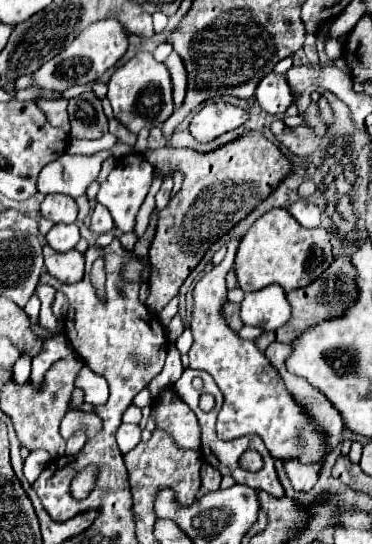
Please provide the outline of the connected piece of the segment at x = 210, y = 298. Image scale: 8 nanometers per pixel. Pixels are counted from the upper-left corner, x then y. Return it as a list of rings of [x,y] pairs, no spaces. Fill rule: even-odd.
[[[230,241],[224,261],[216,265],[210,273],[206,273],[192,291],[194,309],[192,309],[190,331],[194,335],[194,345],[188,351],[190,367],[208,371],[214,377],[220,391],[224,393],[224,405],[218,413],[218,423],[216,423],[216,431],[220,439],[228,441],[252,433],[264,441],[272,457],[276,459],[298,457],[310,463],[314,459],[320,459],[322,455],[322,447],[324,447],[322,435],[310,423],[310,419],[306,419],[298,403],[294,403],[276,367],[272,367],[266,355],[258,351],[254,341],[240,339],[238,333],[230,329],[226,317],[222,315],[222,307],[226,303],[226,293],[228,293],[224,279],[226,273],[234,267],[236,247],[238,241]]]

